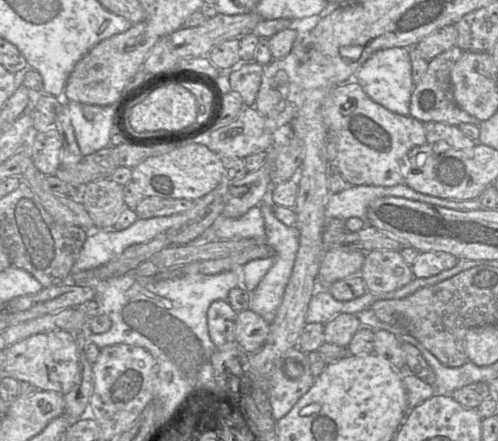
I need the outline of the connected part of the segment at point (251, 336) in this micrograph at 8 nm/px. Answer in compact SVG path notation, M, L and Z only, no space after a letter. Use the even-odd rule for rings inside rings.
M250 309L237 312L235 342L245 352L258 350L266 341L270 323Z

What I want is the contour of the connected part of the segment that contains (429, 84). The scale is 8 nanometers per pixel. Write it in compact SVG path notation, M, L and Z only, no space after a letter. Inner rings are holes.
M455 46L450 50L432 59L428 64L428 69L422 79L413 89L410 101L410 116L423 124L428 122L446 123L459 126L460 124L470 124L479 126L481 122L475 117L465 112L456 102L451 83L451 70L454 64L462 56L463 50Z

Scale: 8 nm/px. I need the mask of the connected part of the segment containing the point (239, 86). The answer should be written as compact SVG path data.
M250 61L240 70L229 75L228 92L238 94L245 107L254 105L265 66L255 61Z

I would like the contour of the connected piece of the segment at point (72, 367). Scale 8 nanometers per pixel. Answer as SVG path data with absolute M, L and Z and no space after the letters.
M55 330L39 333L19 340L4 349L6 359L1 371L18 381L27 381L38 390L66 394L76 382L79 367L79 350L74 333Z

